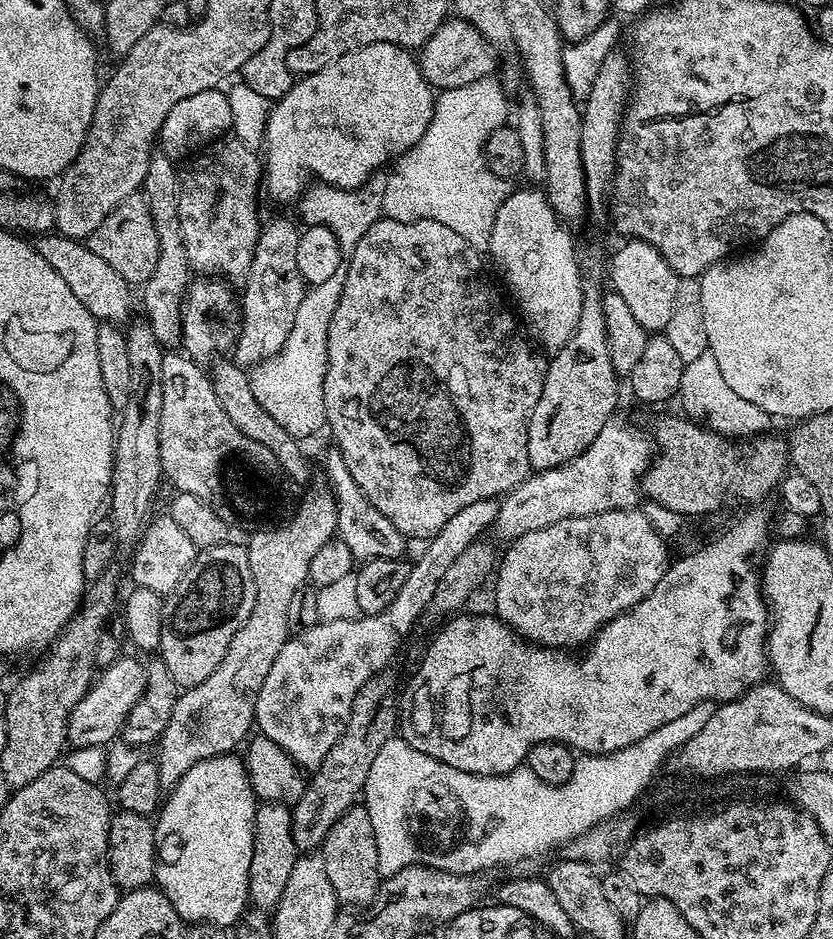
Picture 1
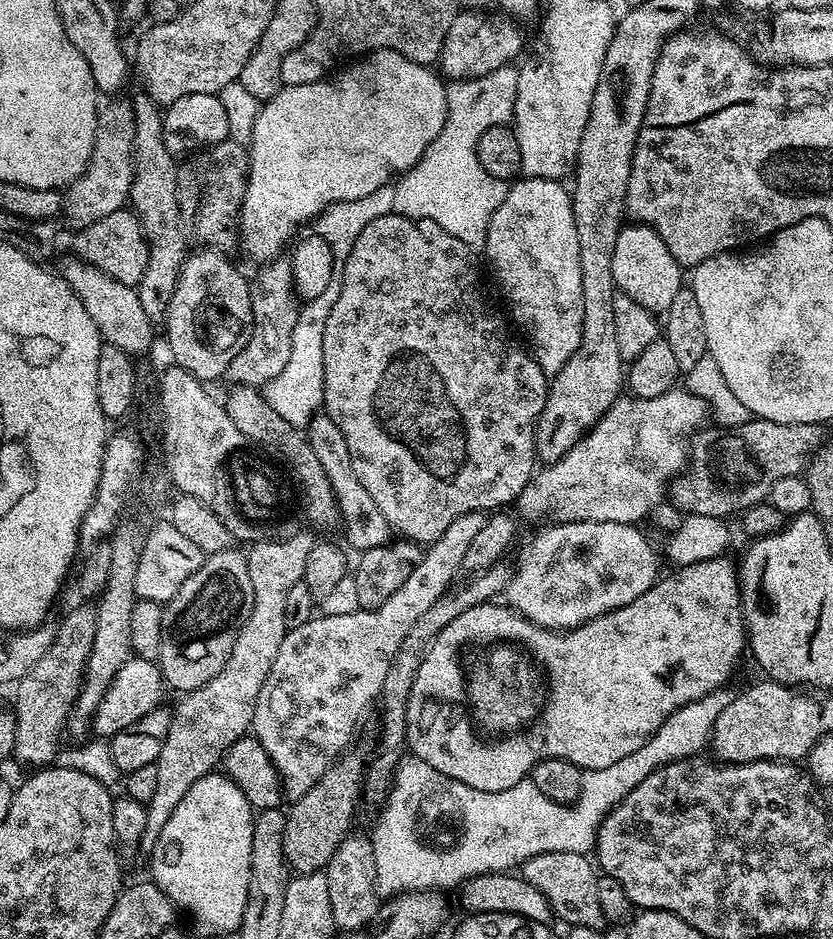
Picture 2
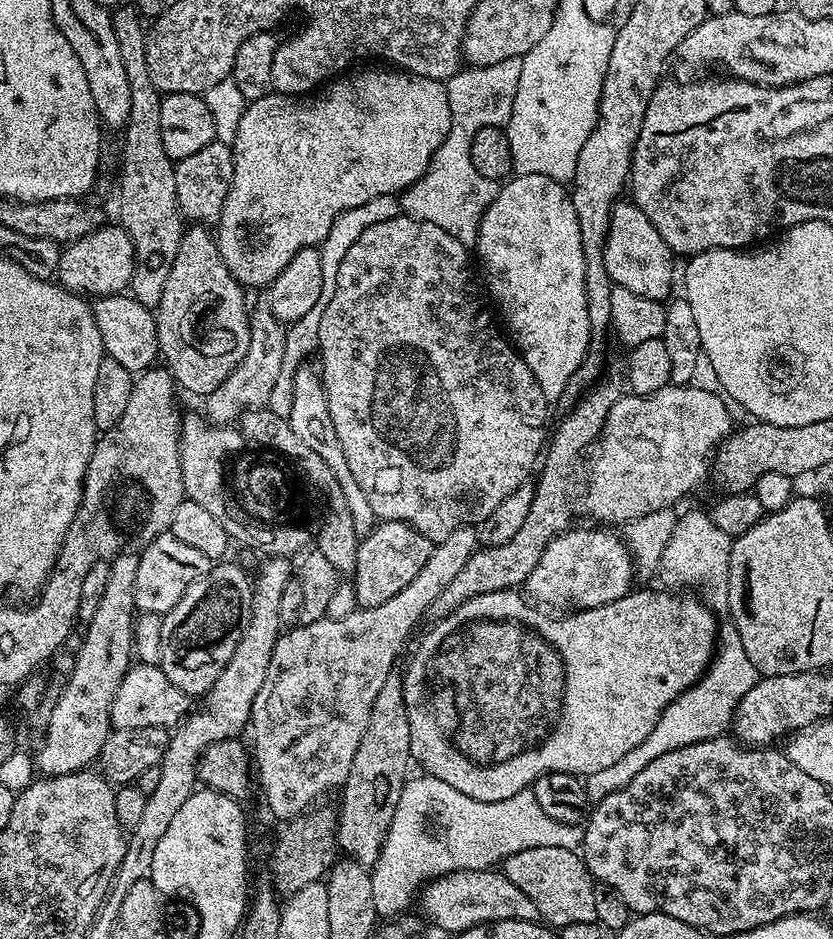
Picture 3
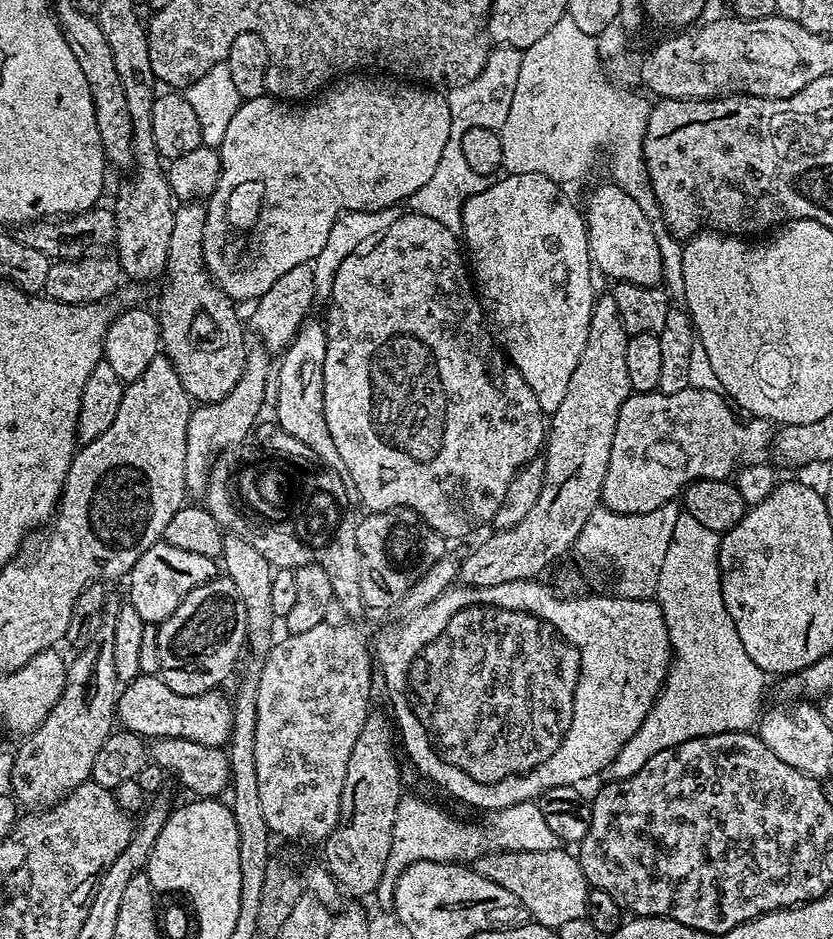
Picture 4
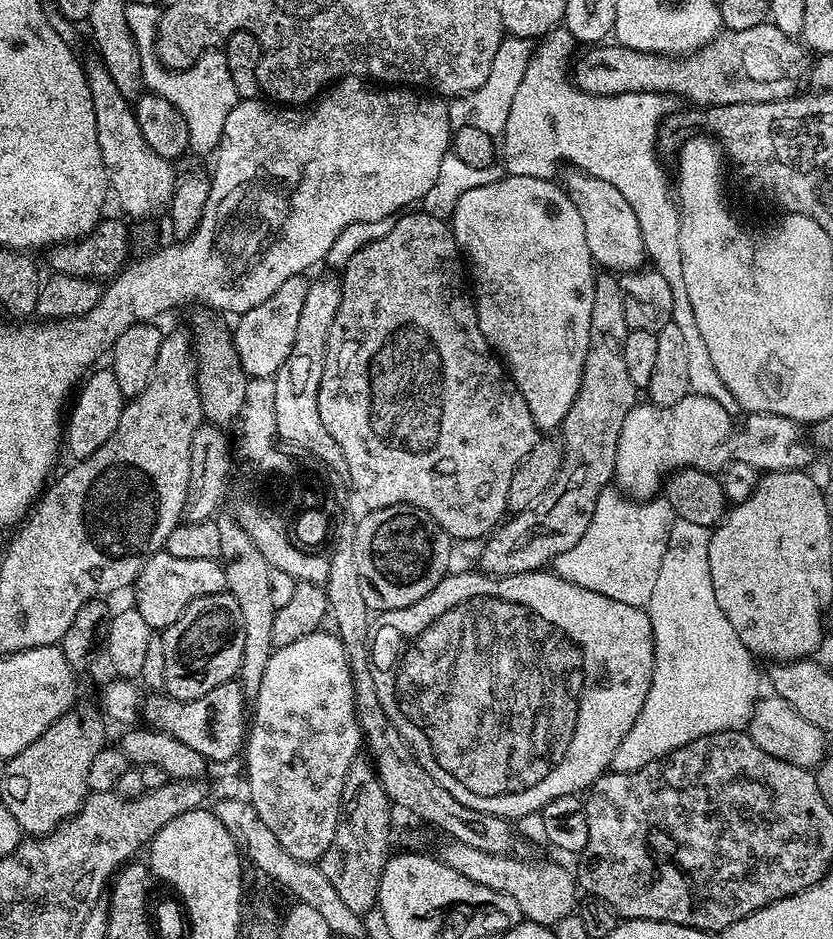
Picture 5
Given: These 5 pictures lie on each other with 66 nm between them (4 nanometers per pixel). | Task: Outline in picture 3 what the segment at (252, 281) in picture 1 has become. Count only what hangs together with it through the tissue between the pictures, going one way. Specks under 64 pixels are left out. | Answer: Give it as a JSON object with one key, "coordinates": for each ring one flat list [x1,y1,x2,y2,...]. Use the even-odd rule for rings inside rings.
{"coordinates":[[264,306,251,313,250,316,250,346,246,346,246,358,238,362,238,366,218,386,218,390,203,397,202,412,211,423,221,426,231,425,239,421,245,412,265,407,278,382,278,374,284,369,284,355,286,354,286,328,285,325,272,314,271,307]]}

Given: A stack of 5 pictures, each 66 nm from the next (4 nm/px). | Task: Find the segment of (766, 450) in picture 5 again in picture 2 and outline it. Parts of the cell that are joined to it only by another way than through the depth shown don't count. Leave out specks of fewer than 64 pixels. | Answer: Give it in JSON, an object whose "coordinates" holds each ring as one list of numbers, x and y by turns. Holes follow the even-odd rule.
{"coordinates":[[684,386,672,388,666,394,658,394,658,398,621,395,620,399,610,406,610,410,602,414,600,421,565,456,551,461,533,475,532,481,514,501,514,508,520,511,519,519,544,520,549,516,549,521,558,524,569,524,577,520,639,525,644,522,640,520,647,518,651,508,659,506,663,496,665,499,672,481,684,471,690,460,689,441,709,420,708,403]]}

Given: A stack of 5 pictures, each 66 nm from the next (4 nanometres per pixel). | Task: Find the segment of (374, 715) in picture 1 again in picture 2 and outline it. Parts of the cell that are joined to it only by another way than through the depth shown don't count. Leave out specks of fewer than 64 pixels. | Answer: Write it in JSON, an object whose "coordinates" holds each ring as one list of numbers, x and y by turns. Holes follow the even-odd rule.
{"coordinates":[[358,748,351,749,342,755,335,763,332,764,330,770,326,770,322,778,314,784,296,801,291,803,291,810,287,811,285,820,286,830,283,832,283,854,284,860,289,864,289,869,297,875,304,875,321,871,327,867,329,858,333,856,334,850,341,841,349,835,351,831,352,818,356,808,356,802,360,800,364,773,366,771,366,756,358,751]]}

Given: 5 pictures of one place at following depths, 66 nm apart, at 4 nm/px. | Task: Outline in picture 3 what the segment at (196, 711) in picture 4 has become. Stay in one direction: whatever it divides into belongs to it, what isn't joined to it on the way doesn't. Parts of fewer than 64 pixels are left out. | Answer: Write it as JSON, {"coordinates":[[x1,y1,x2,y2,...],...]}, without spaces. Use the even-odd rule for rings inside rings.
{"coordinates":[[133,663,118,686,118,694,112,703,112,727,116,730,135,728,175,729,176,725,193,711,194,700,187,692,178,690,166,678,160,665]]}

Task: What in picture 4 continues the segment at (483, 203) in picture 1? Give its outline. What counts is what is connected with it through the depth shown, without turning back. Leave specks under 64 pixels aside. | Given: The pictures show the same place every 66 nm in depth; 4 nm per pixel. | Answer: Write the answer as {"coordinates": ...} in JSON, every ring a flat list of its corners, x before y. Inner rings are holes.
{"coordinates":[[496,46,488,53,486,66,482,66,482,74,465,84,457,84,447,89,448,105,452,115,450,138,446,142,446,150,442,150,442,158,430,182,426,186,414,190,406,204,411,211,422,214,426,218,434,218,434,222,442,222,446,230,459,233,462,229,464,204,474,196,486,190,489,177,470,170,466,158,462,158,462,134,471,128,494,128,499,130,502,122,506,122,506,114,510,114,510,102,514,102,514,89,518,87,518,69,522,67,523,51,519,48]]}

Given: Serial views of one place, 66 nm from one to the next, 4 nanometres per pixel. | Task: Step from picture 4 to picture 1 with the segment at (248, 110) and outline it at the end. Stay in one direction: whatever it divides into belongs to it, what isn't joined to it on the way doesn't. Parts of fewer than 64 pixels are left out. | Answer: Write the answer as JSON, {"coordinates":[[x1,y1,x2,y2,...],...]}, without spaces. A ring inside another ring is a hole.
{"coordinates":[[374,42,370,46,362,46,358,50,354,50,350,54,342,54,342,58,322,66,317,72,301,75,293,83,290,91,281,100,275,101,271,105,268,124,264,127,264,143,262,145,262,172,266,177,267,195,269,192,280,204,288,204,291,200,292,203,299,201,306,185,309,183,308,176,316,176,312,178,315,178,321,184,329,184,335,188,361,188,362,185,368,183,370,177,377,175,383,169,380,168,383,164,385,166,391,165,393,161,409,152,420,141,422,134,426,134,426,130,430,126,435,109,436,96,434,95,434,89,432,85,426,82,426,78,420,69,419,59,409,49,390,42]]}

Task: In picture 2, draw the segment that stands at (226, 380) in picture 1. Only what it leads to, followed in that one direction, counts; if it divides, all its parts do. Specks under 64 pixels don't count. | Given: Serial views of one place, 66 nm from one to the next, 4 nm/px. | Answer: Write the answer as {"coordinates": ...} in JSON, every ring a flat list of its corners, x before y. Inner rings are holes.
{"coordinates":[[232,386,229,389,228,400,223,401,223,406,226,414,230,414,230,422,234,422,234,426,238,426,245,441,252,443,253,440,254,443,261,444,261,446,256,446,263,449,265,453,271,454,277,461,285,460,292,467,292,472,296,475,297,480,295,483,302,493,302,512,304,508,310,523,322,532,328,532,331,528,339,529,341,523,338,498,330,486,326,466,322,466,322,462,318,462,318,454,314,454,307,435,290,422,286,422,286,418,282,418,276,411,270,410,270,406,257,389,247,386]]}

